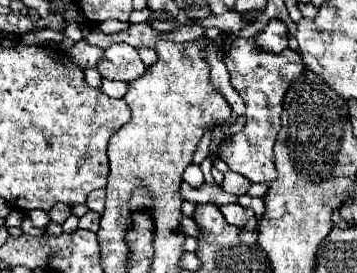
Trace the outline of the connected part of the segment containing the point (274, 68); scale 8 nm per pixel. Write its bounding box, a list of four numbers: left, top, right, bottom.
[220,39,304,183]

